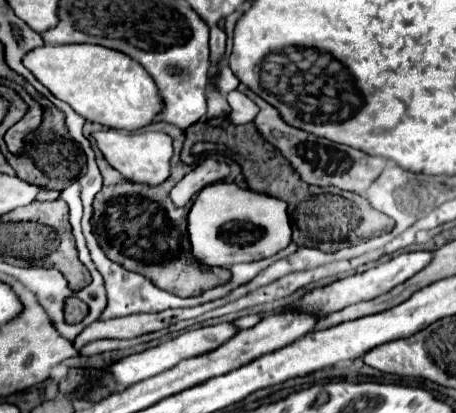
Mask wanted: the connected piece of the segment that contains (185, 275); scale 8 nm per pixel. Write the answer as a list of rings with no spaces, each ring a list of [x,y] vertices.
[[[169,126],[169,130],[175,130],[173,174],[165,184],[155,186],[155,188],[145,186],[145,184],[127,182],[115,168],[107,164],[103,154],[93,144],[97,166],[103,176],[103,188],[95,196],[91,224],[93,224],[93,234],[101,250],[107,254],[107,258],[111,258],[113,262],[121,264],[123,268],[131,272],[139,272],[141,276],[147,276],[157,288],[167,290],[175,296],[187,298],[187,296],[197,296],[213,286],[225,284],[231,278],[231,274],[225,268],[209,268],[209,272],[201,270],[201,266],[191,258],[191,244],[187,236],[189,204],[179,208],[169,198],[169,190],[191,170],[191,166],[179,160],[179,152],[185,140],[183,130],[175,126]]]

